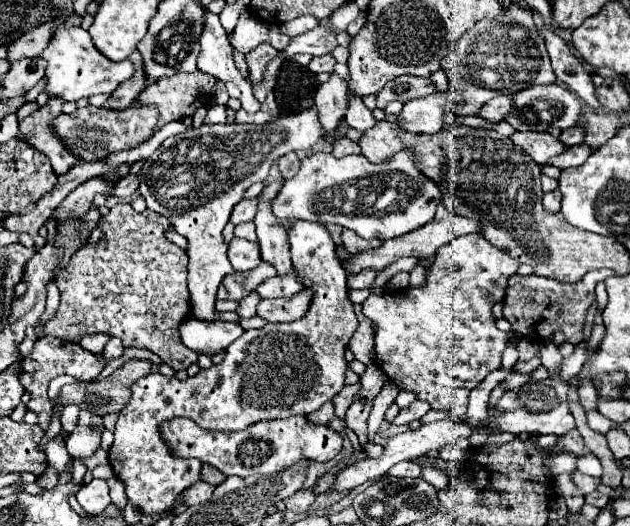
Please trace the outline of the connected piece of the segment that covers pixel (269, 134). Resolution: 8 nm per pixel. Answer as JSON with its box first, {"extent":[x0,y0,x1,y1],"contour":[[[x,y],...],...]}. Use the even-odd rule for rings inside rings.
{"extent":[137,108,323,322],"contour":[[[317,108],[303,110],[293,116],[279,118],[275,122],[257,126],[257,124],[203,124],[201,128],[189,128],[183,134],[171,136],[163,140],[157,152],[147,158],[137,172],[139,178],[139,192],[147,202],[149,210],[165,216],[175,232],[187,238],[187,256],[189,256],[189,274],[187,286],[193,300],[193,314],[199,320],[225,320],[240,322],[241,318],[234,312],[217,312],[215,309],[218,287],[225,274],[233,272],[233,266],[227,258],[227,244],[224,242],[223,230],[229,221],[231,212],[237,202],[243,199],[245,190],[255,182],[265,182],[269,168],[279,156],[297,150],[309,150],[321,136],[323,128],[319,124]]]}

